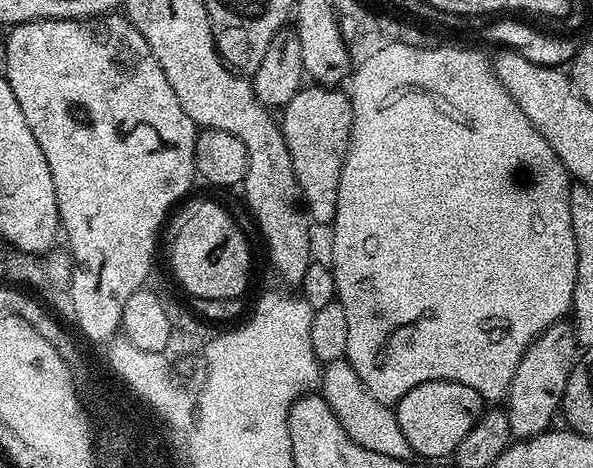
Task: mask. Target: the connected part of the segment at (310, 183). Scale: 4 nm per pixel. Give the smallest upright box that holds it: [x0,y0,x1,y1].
[281,84,354,223]

